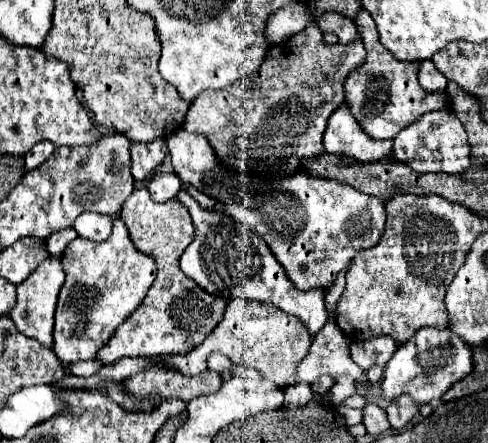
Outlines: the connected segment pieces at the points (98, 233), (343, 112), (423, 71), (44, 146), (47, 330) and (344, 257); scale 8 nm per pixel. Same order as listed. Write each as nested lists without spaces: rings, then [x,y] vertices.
[[[84,213],[74,223],[78,235],[92,241],[106,241],[112,233],[112,227],[114,219],[110,215],[100,215],[100,213]]]
[[[344,103],[328,119],[328,129],[324,133],[324,149],[334,155],[354,157],[358,161],[378,161],[392,155],[392,139],[374,139],[366,135],[360,123],[350,113]]]
[[[420,61],[420,67],[418,67],[418,81],[426,91],[432,91],[432,93],[444,91],[448,83],[448,79],[434,67],[434,63],[424,63],[424,61]]]
[[[42,139],[42,141],[38,141],[26,155],[24,155],[24,163],[26,163],[26,169],[30,171],[30,169],[34,169],[34,167],[38,167],[40,163],[44,163],[50,155],[52,155],[52,151],[56,149],[56,145],[52,143],[52,141],[48,141],[48,139]]]
[[[48,257],[24,283],[18,285],[18,301],[10,313],[16,329],[28,337],[38,339],[46,347],[52,345],[52,327],[54,327],[54,307],[58,299],[58,291],[64,283],[64,271],[58,257]]]
[[[184,127],[170,133],[166,141],[176,175],[184,183],[192,183],[208,197],[220,201],[224,213],[234,215],[240,223],[252,227],[252,231],[268,243],[298,291],[330,289],[338,273],[348,267],[358,251],[374,247],[380,241],[386,209],[378,197],[356,191],[334,179],[304,173],[276,181],[232,175],[218,165],[208,139],[200,133],[190,133]]]

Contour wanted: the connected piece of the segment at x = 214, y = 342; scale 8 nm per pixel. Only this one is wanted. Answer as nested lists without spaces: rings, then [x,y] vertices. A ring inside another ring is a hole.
[[[236,297],[228,303],[226,307],[226,315],[224,319],[218,323],[216,331],[212,331],[212,335],[196,349],[192,349],[188,355],[180,357],[180,355],[162,355],[162,357],[122,357],[112,365],[104,365],[96,375],[84,379],[84,377],[66,377],[64,381],[60,381],[58,385],[68,385],[68,387],[92,387],[92,383],[96,383],[96,379],[104,379],[104,375],[108,375],[108,379],[124,379],[124,377],[132,377],[140,371],[158,367],[158,369],[166,369],[166,371],[178,371],[182,375],[202,375],[206,373],[206,361],[212,353],[222,353],[228,359],[232,359],[234,363],[242,363],[246,367],[258,369],[264,373],[264,377],[272,383],[276,383],[278,387],[288,387],[294,385],[294,373],[296,373],[296,365],[300,359],[304,359],[308,355],[308,347],[310,347],[310,333],[306,331],[306,327],[292,315],[280,311],[278,307],[266,305],[266,303],[256,303],[250,301],[246,297]]]

